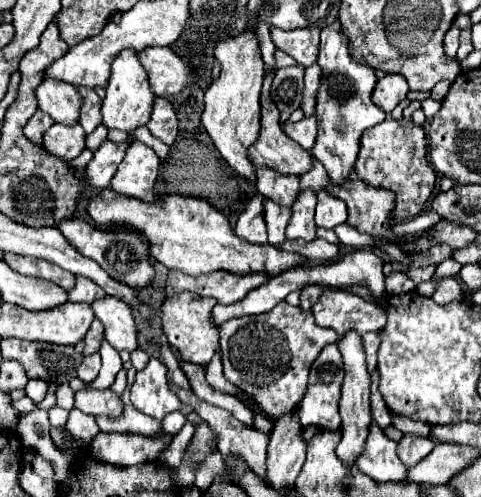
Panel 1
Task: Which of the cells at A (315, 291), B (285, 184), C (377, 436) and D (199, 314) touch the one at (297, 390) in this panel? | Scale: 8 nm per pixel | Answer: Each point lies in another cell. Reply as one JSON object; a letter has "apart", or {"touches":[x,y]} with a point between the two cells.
{"A":{"touches":[303,309]},"B":"apart","C":"apart","D":{"touches":[218,339]}}

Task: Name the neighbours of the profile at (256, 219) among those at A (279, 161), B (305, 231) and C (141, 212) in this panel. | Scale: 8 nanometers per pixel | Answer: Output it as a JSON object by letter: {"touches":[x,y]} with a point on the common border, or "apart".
{"A":"apart","B":"apart","C":{"touches":[247,240]}}

